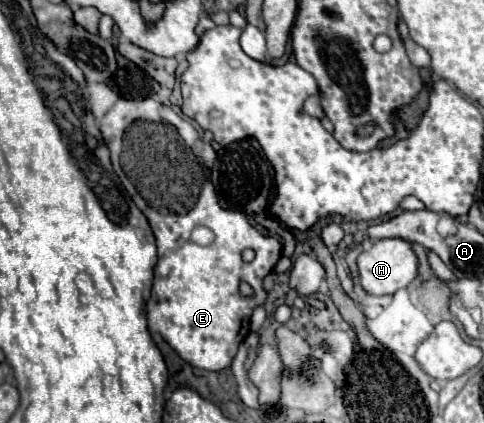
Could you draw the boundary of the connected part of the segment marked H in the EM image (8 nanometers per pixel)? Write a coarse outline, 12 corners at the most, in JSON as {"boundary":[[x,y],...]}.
{"boundary":[[402,238],[376,240],[358,256],[368,294],[394,294],[418,276]]}

